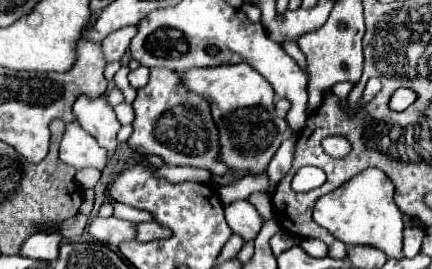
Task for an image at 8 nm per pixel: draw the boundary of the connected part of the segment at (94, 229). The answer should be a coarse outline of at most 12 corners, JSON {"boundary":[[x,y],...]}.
{"boundary":[[95,217],[87,231],[93,239],[119,245],[133,241],[137,223]]}

